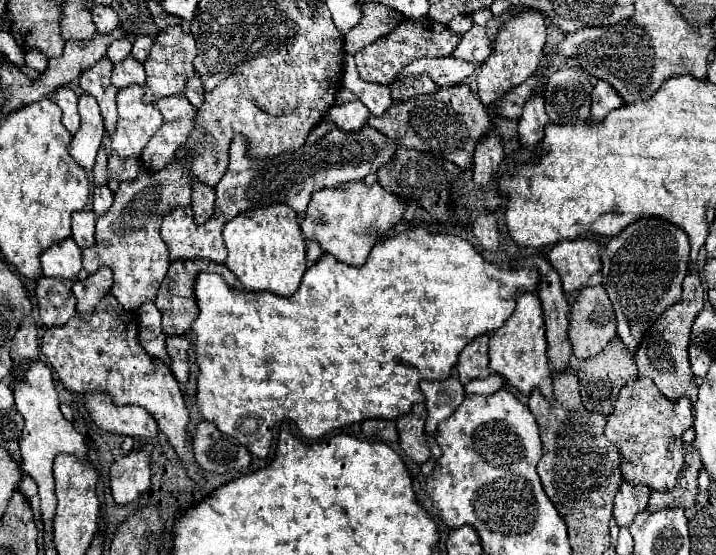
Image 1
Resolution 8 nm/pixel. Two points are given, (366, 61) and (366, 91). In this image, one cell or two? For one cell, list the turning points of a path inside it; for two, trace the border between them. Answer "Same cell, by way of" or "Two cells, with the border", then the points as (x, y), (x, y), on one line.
Two cells, with the border (353, 55), (355, 65), (357, 66), (357, 73), (359, 73), (359, 77), (362, 80), (373, 82), (375, 85), (389, 85)

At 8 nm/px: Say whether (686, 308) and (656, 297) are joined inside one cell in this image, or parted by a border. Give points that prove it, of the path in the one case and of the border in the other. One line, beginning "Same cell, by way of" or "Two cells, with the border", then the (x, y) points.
Two cells, with the border (634, 356), (645, 331), (651, 329), (651, 323), (654, 323), (655, 319), (662, 315), (664, 310), (679, 302), (682, 295), (682, 282), (691, 269)

